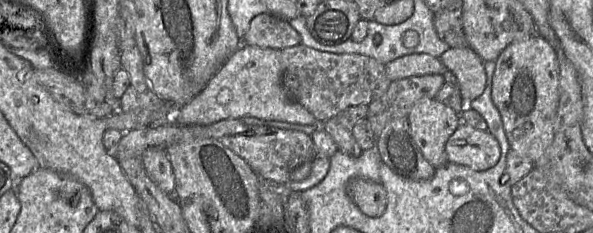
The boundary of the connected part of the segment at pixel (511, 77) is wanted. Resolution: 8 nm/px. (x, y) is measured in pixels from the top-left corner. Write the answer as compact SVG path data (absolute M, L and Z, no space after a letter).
M537 33L509 44L495 60L491 96L498 108L511 150L529 157L535 167L545 165L546 153L554 138L554 125L559 106L559 60L554 47Z

